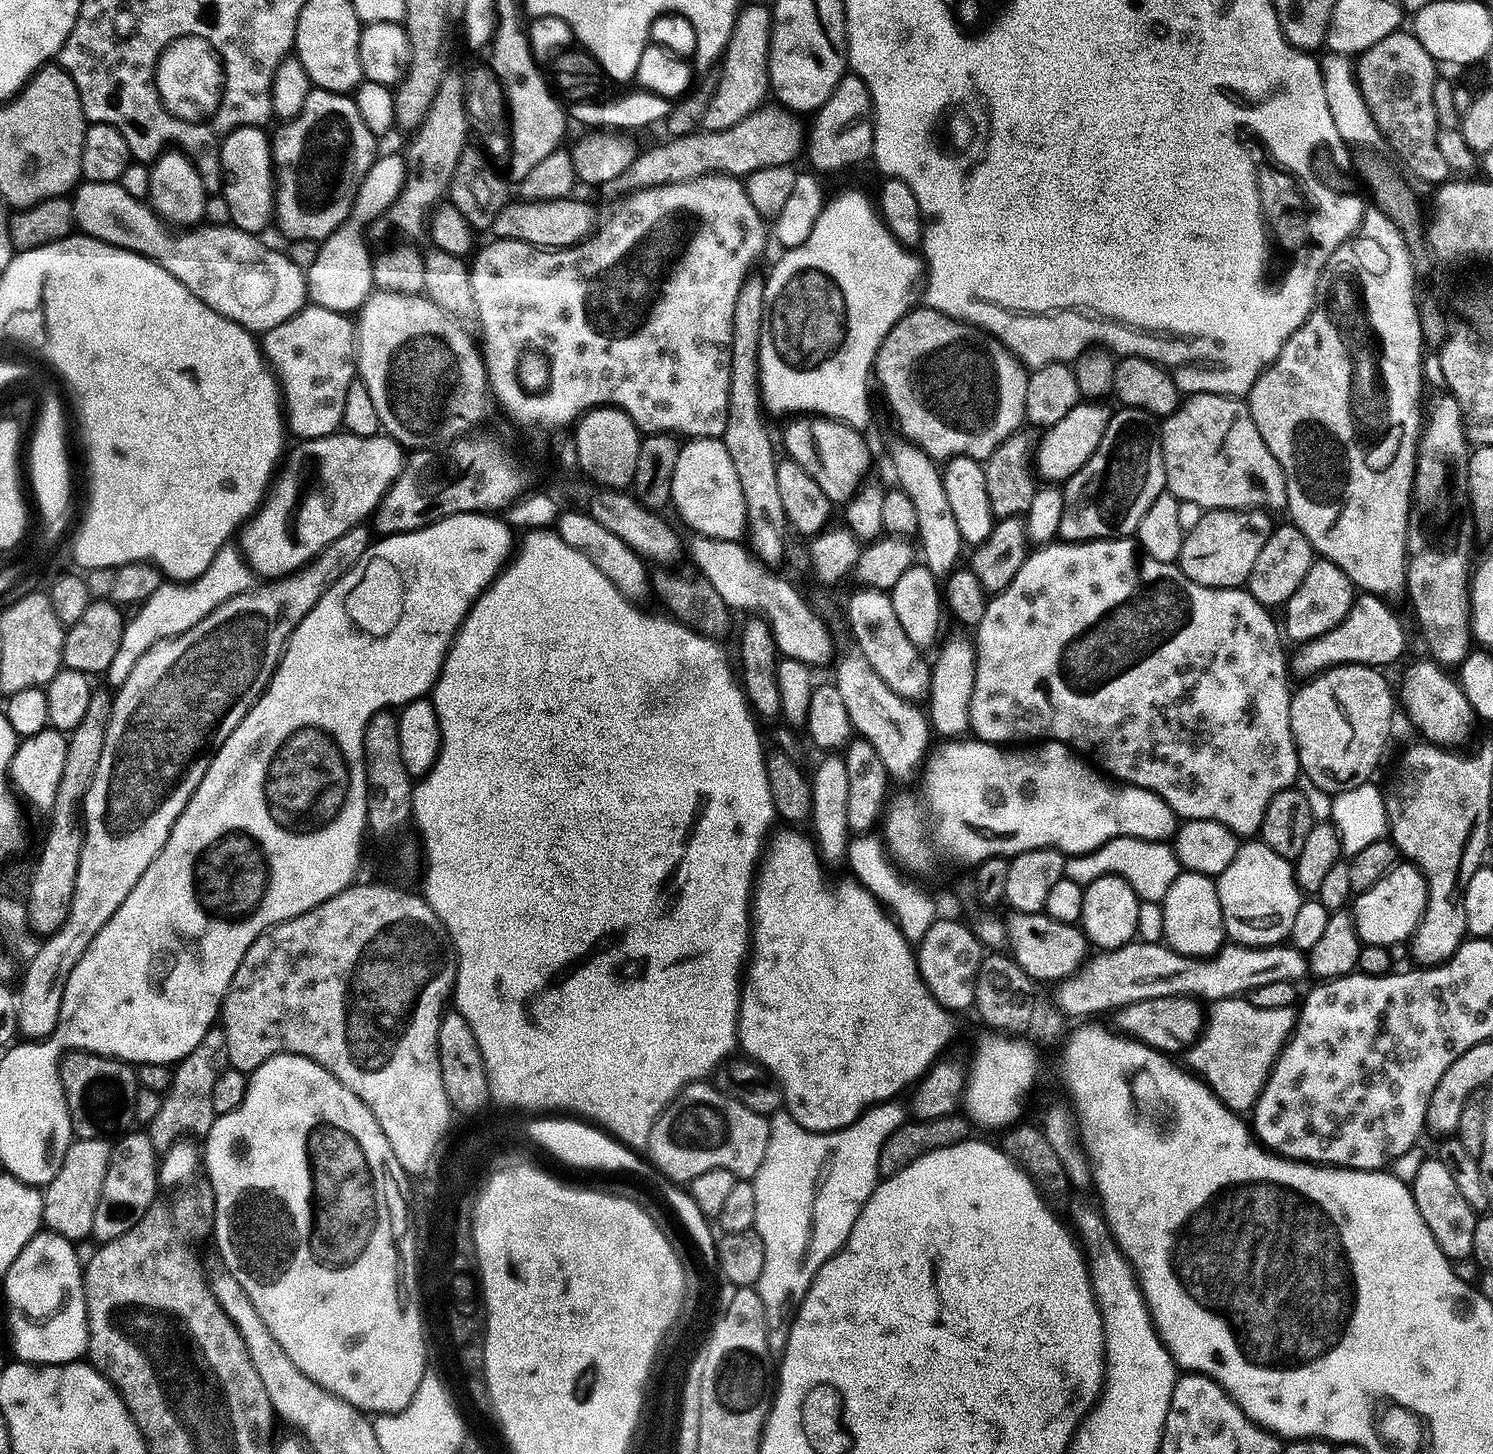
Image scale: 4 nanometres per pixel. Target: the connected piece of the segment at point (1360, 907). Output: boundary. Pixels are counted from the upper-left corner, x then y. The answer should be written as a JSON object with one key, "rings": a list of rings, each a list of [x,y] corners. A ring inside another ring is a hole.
{"rings":[[[1400,862],[1373,888],[1359,893],[1355,904],[1355,924],[1363,943],[1392,950],[1395,944],[1407,945],[1424,921],[1424,911],[1428,909],[1428,883],[1415,864]]]}

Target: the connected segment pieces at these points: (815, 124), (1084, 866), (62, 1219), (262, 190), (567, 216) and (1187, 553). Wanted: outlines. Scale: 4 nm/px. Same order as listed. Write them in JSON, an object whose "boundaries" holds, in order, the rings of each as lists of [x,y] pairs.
{"boundaries":[[[[855,74],[845,75],[844,81],[834,90],[830,102],[811,117],[810,127],[806,132],[806,160],[813,164],[815,171],[820,174],[824,172],[842,172],[846,168],[852,168],[855,164],[864,164],[873,159],[876,151],[876,125],[872,110],[872,95],[861,76]]],[[[1135,836],[1111,840],[1110,843],[1103,844],[1096,852],[1089,852],[1087,856],[1079,857],[1075,864],[1077,872],[1075,875],[1085,885],[1090,885],[1103,876],[1120,876],[1136,891],[1136,895],[1145,905],[1163,905],[1174,882],[1182,874],[1180,859],[1176,857],[1175,847],[1167,843],[1155,844],[1149,840],[1137,840]]],[[[80,1140],[65,1154],[64,1161],[59,1161],[56,1174],[44,1192],[44,1223],[47,1231],[73,1242],[80,1242],[96,1232],[96,1212],[100,1208],[100,1197],[104,1194],[104,1183],[110,1170],[113,1151],[113,1145],[107,1140]]],[[[263,127],[239,128],[231,132],[220,149],[220,157],[224,163],[224,190],[222,195],[230,206],[231,223],[242,231],[264,234],[268,228],[268,220],[274,216],[274,165],[272,163],[272,140],[263,132]]],[[[576,199],[510,202],[502,210],[502,214],[498,214],[494,229],[495,239],[521,240],[534,248],[545,250],[571,248],[572,245],[587,240],[598,228],[595,210]]],[[[1205,511],[1196,529],[1184,537],[1178,566],[1186,578],[1207,588],[1243,589],[1268,541],[1267,521],[1259,520],[1263,514],[1263,511]]]]}

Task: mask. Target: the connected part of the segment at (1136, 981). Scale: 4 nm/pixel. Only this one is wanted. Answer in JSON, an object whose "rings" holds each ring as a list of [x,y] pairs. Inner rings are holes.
{"rings":[[[1133,942],[1127,944],[1125,948],[1120,948],[1116,952],[1105,953],[1103,955],[1104,964],[1111,972],[1111,982],[1118,986],[1118,990],[1114,990],[1110,994],[1110,999],[1106,1004],[1111,1010],[1123,1010],[1130,1007],[1131,1004],[1138,1004],[1141,1001],[1141,995],[1138,994],[1138,986],[1152,986],[1160,983],[1162,980],[1168,982],[1176,982],[1184,977],[1192,978],[1194,988],[1201,997],[1206,996],[1210,1002],[1217,1000],[1235,1000],[1243,997],[1245,994],[1252,994],[1260,987],[1269,983],[1287,984],[1289,982],[1297,982],[1305,975],[1309,975],[1309,957],[1305,955],[1301,949],[1295,946],[1277,946],[1275,948],[1241,948],[1239,946],[1225,946],[1211,958],[1189,958],[1187,956],[1177,956],[1171,948],[1160,944],[1140,944],[1141,942]]]}

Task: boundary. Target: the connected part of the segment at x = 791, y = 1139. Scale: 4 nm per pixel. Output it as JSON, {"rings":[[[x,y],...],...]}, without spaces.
{"rings":[[[889,1102],[865,1112],[852,1127],[846,1128],[842,1132],[808,1132],[801,1124],[795,1123],[792,1117],[787,1114],[773,1115],[770,1124],[772,1137],[768,1143],[766,1158],[754,1177],[756,1193],[758,1194],[758,1218],[756,1219],[755,1229],[758,1234],[762,1236],[762,1241],[765,1242],[765,1270],[762,1272],[761,1280],[754,1288],[759,1292],[762,1302],[765,1304],[765,1310],[768,1313],[771,1327],[775,1329],[775,1331],[777,1328],[781,1334],[784,1334],[789,1331],[790,1321],[795,1317],[800,1305],[804,1303],[805,1298],[808,1297],[808,1291],[812,1289],[812,1284],[820,1272],[820,1267],[822,1267],[827,1260],[831,1260],[833,1256],[837,1256],[838,1253],[844,1249],[845,1244],[848,1243],[850,1234],[856,1225],[856,1220],[860,1217],[860,1211],[867,1206],[868,1199],[872,1197],[873,1192],[875,1192],[878,1187],[878,1179],[876,1180],[876,1176],[879,1177],[881,1175],[880,1158],[884,1147],[893,1134],[905,1127],[906,1119],[904,1120],[904,1108],[900,1105],[900,1102]]]}

